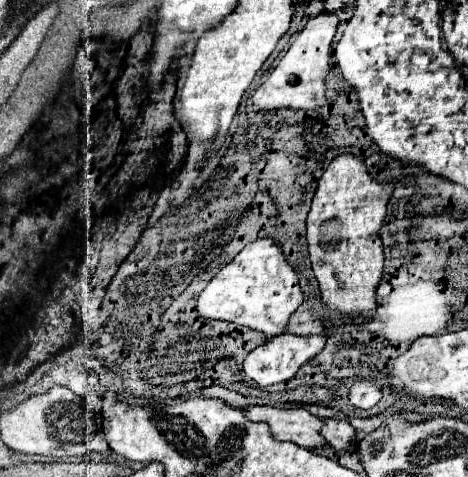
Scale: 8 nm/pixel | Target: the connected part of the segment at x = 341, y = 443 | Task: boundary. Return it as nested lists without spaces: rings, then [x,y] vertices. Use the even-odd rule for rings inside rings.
[[[322,418],[322,436],[336,450],[348,450],[348,446],[356,442],[356,430],[348,420]]]

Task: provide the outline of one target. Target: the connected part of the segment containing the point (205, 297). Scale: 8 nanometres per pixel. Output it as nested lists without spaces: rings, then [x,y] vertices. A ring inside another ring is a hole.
[[[260,238],[248,244],[212,278],[212,282],[200,294],[196,310],[204,318],[226,320],[244,326],[270,326],[282,322],[282,318],[290,318],[302,300],[304,292],[294,266],[286,260],[274,238]]]

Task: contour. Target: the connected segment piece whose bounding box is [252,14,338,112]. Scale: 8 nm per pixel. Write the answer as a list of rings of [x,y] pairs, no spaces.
[[[320,14],[310,18],[300,34],[296,34],[290,50],[272,70],[268,80],[254,92],[252,102],[260,112],[276,108],[292,110],[314,110],[326,104],[326,76],[328,76],[328,56],[330,44],[338,28],[338,18],[334,14]]]

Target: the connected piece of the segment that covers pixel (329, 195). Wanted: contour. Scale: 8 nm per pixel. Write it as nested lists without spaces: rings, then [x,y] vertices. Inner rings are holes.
[[[350,154],[334,158],[322,174],[306,226],[312,270],[328,310],[350,312],[366,320],[374,316],[376,286],[384,266],[380,230],[386,222],[386,204],[390,196],[392,188],[372,180],[366,166]]]

